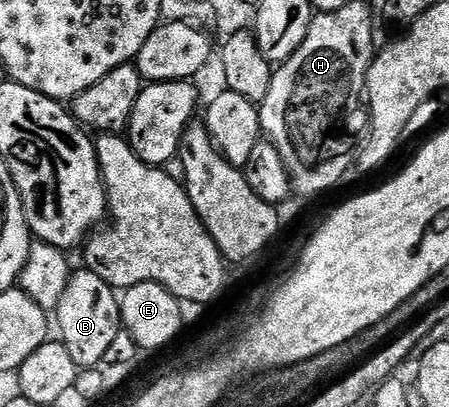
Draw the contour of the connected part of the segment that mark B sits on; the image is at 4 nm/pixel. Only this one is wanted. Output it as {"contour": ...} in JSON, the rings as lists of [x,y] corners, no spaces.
{"contour":[[[84,268],[70,273],[63,294],[55,309],[55,326],[61,329],[59,340],[71,352],[71,360],[79,368],[97,368],[107,356],[107,347],[123,328],[121,325],[121,300],[118,291],[107,285],[95,272]]]}

